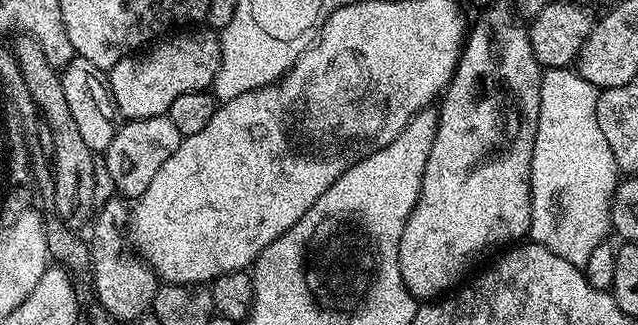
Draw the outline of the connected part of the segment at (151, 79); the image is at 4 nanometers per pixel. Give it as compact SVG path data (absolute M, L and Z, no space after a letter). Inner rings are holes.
M193 28L173 37L168 39L170 42L166 46L142 49L119 60L119 64L107 71L117 113L122 119L168 115L171 104L175 104L183 92L208 91L212 87L215 76L221 71L220 37L209 28Z

